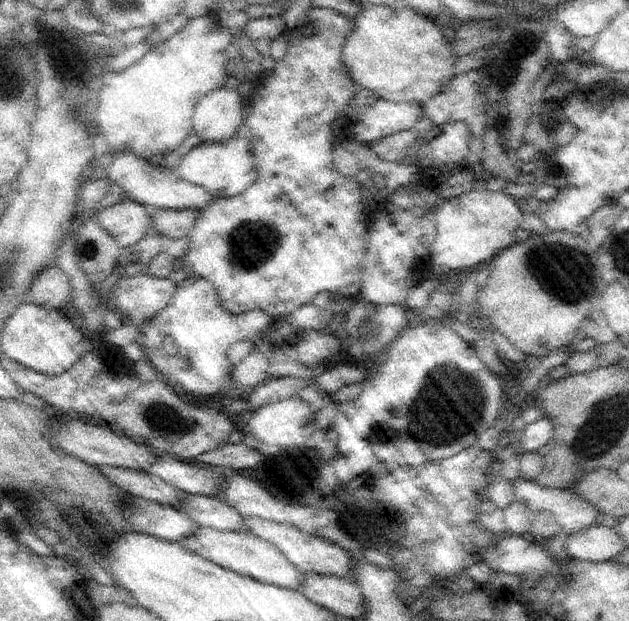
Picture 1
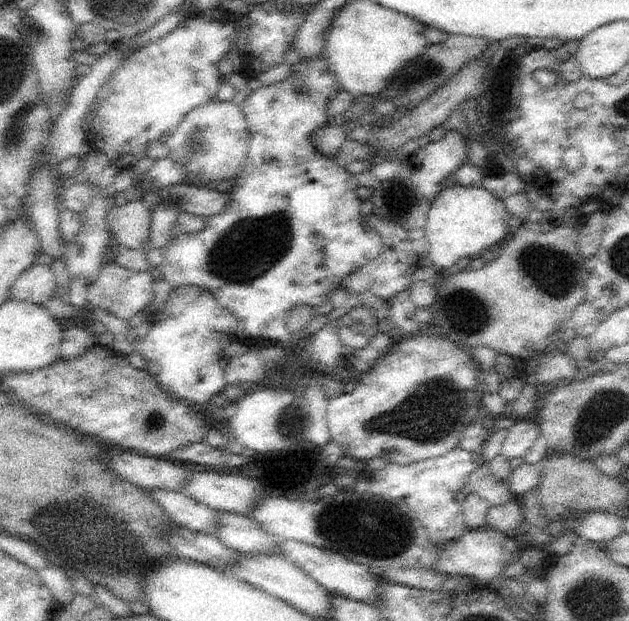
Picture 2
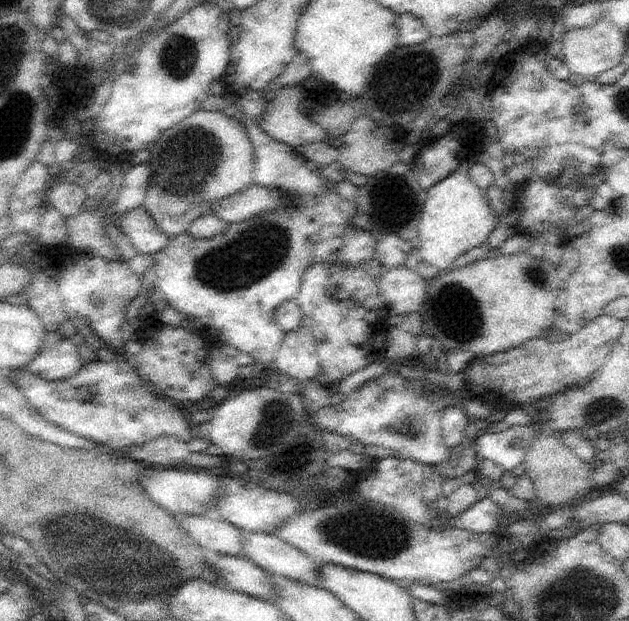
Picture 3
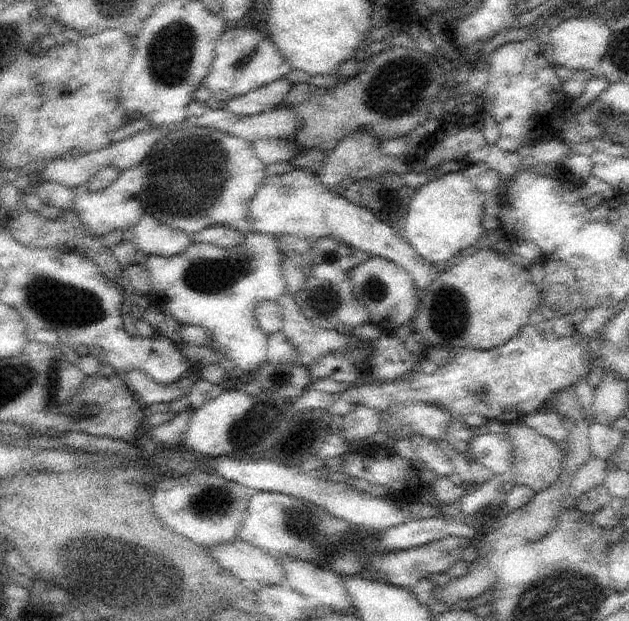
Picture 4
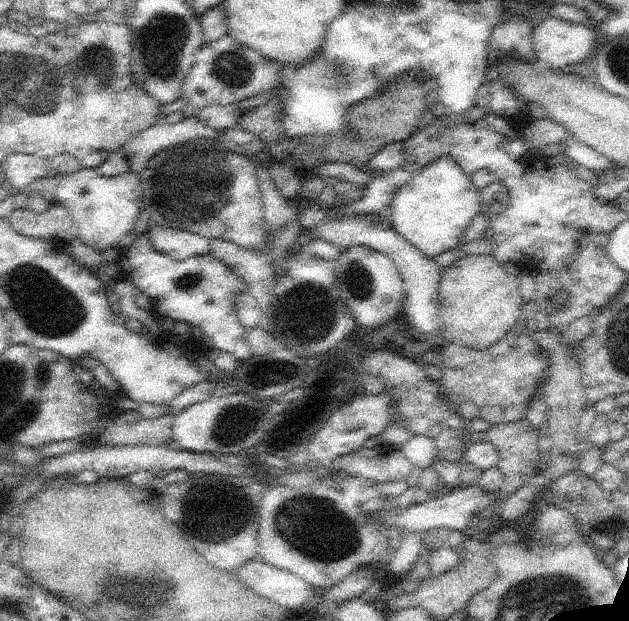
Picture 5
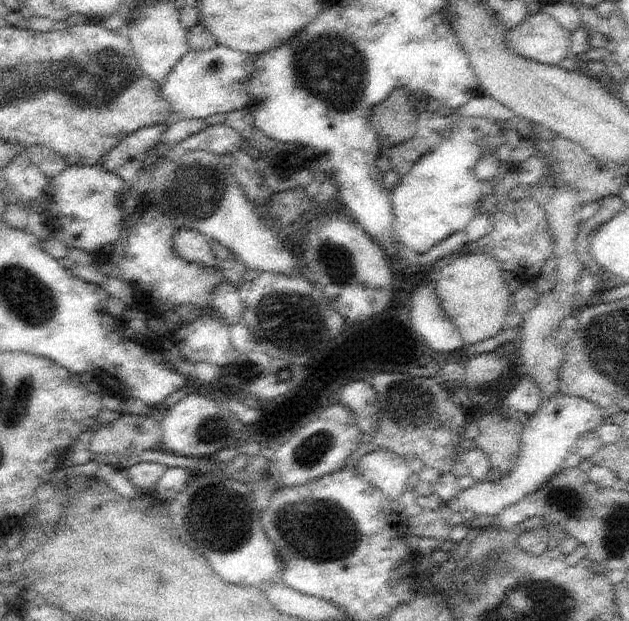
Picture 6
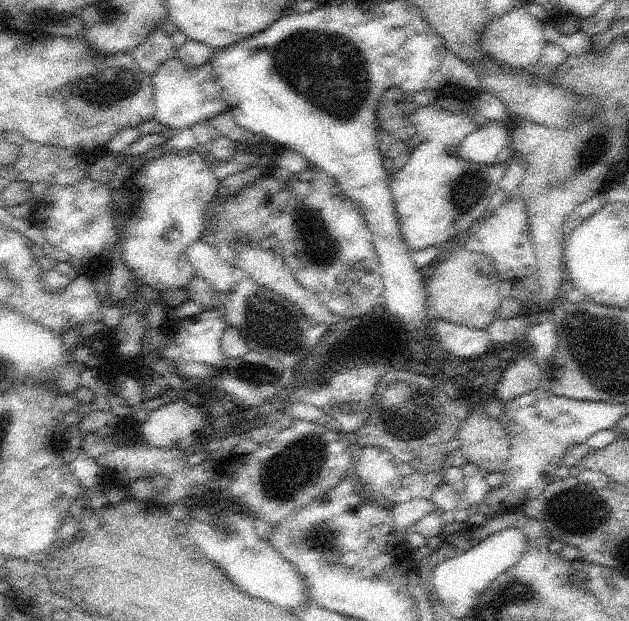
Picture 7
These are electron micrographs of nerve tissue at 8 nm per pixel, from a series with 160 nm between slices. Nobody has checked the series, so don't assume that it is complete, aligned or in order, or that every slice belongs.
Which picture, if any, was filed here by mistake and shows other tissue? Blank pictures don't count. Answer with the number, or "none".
none

